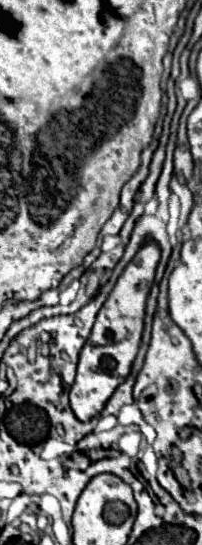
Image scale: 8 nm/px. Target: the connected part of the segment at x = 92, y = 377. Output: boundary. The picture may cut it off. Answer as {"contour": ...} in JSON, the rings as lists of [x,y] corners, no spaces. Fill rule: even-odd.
{"contour":[[[146,243],[136,257],[126,265],[122,275],[118,277],[110,297],[102,305],[96,323],[92,327],[90,339],[80,351],[78,361],[78,375],[70,389],[70,407],[78,421],[90,421],[98,413],[102,413],[106,401],[118,389],[120,383],[126,381],[132,363],[136,359],[142,331],[144,331],[144,313],[146,313],[146,299],[154,281],[154,271],[160,259],[160,249],[154,243]]]}

